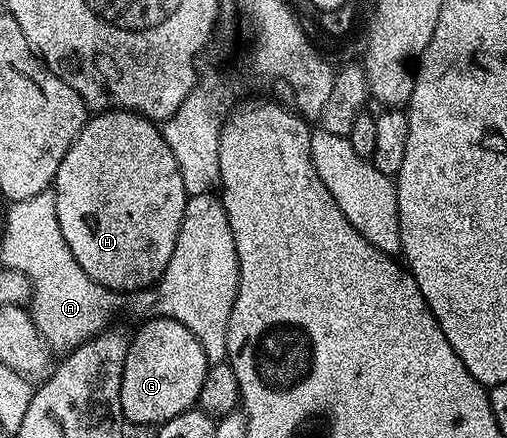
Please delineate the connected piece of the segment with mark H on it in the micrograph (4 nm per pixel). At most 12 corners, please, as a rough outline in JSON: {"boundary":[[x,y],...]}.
{"boundary":[[90,116],[55,192],[63,239],[118,291],[160,281],[187,194],[164,132]]}

